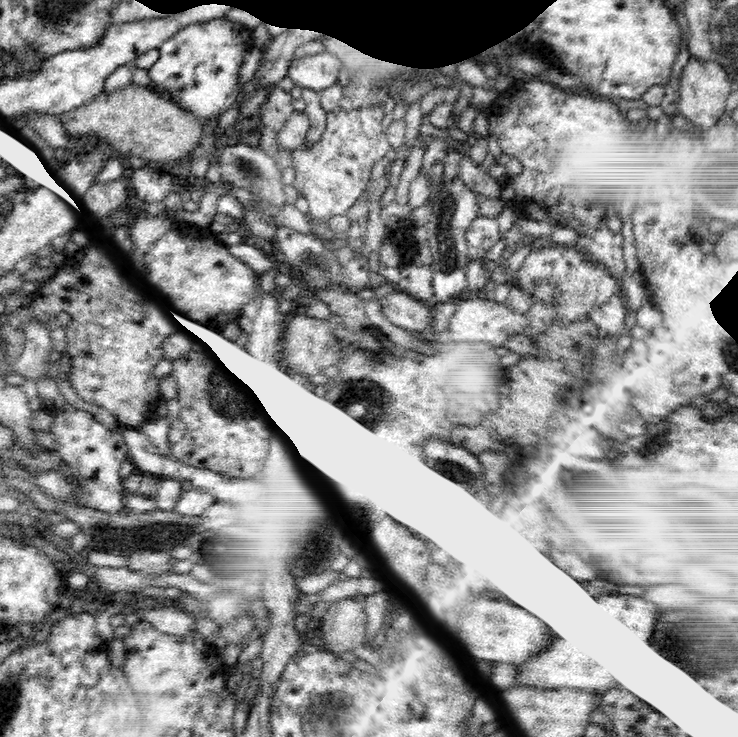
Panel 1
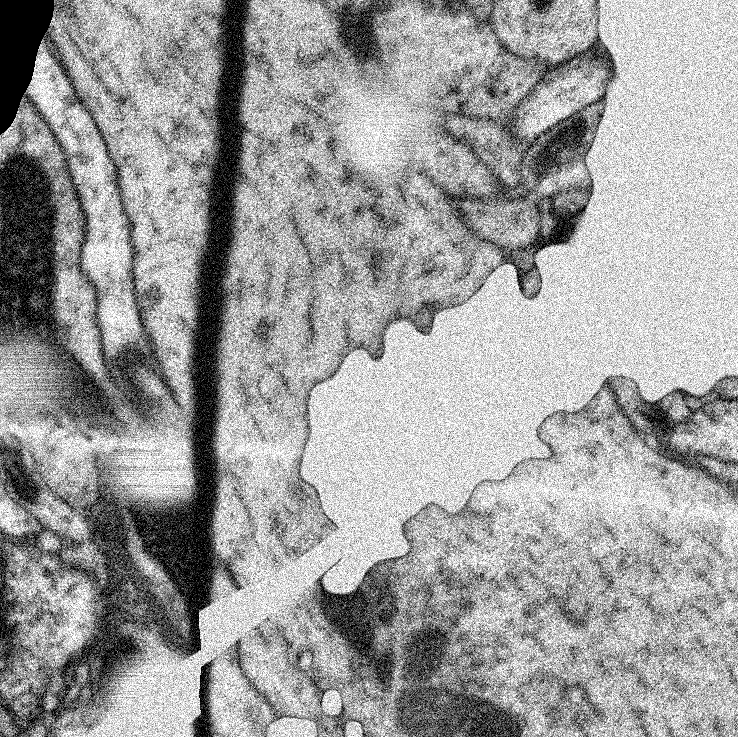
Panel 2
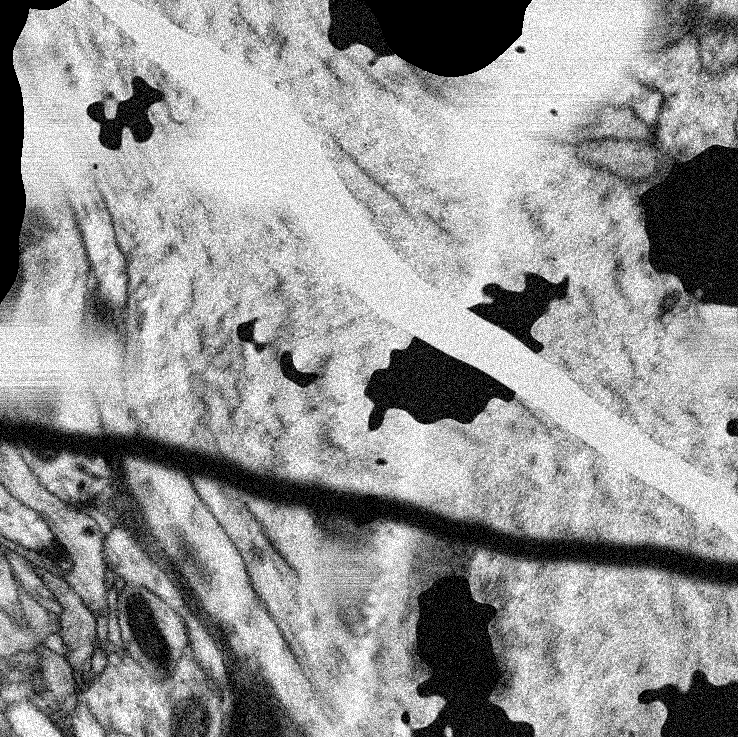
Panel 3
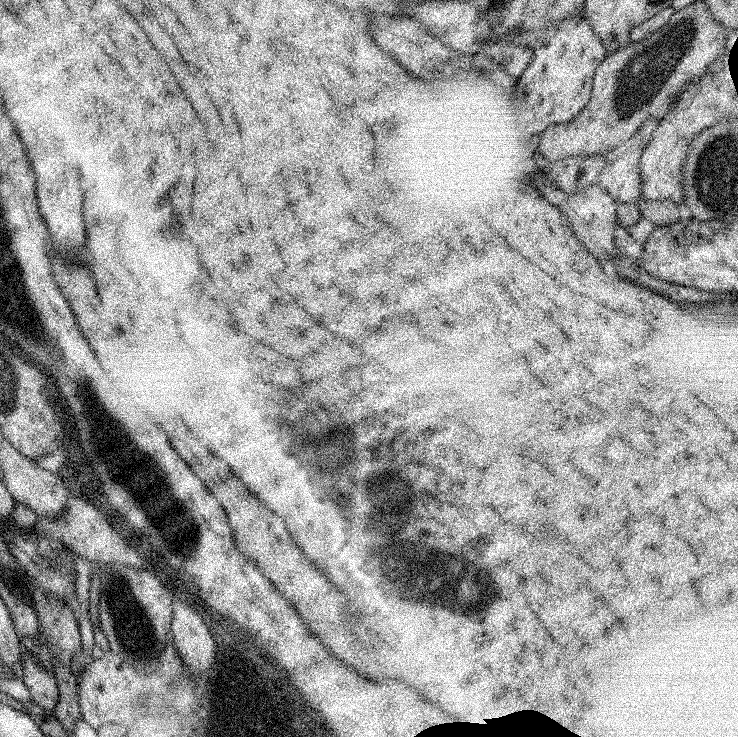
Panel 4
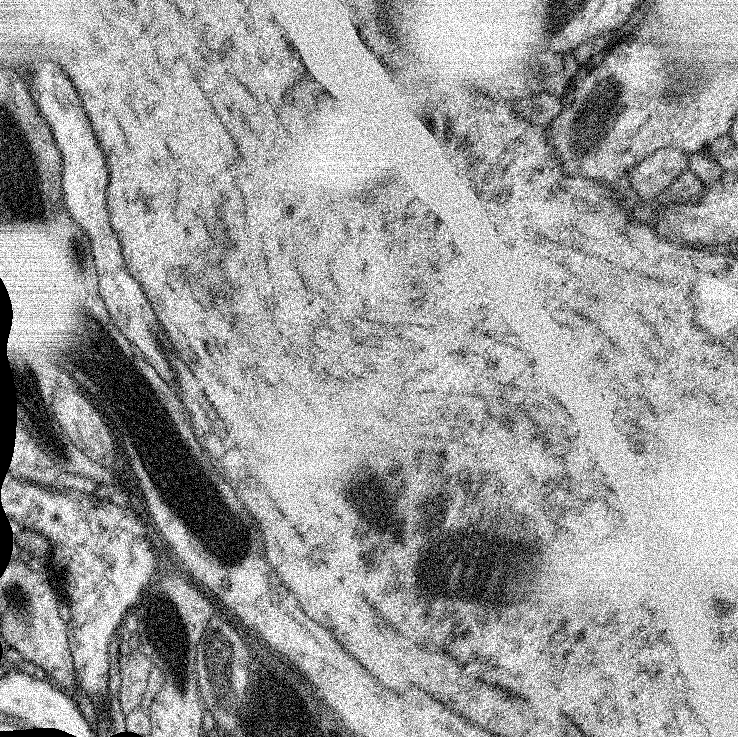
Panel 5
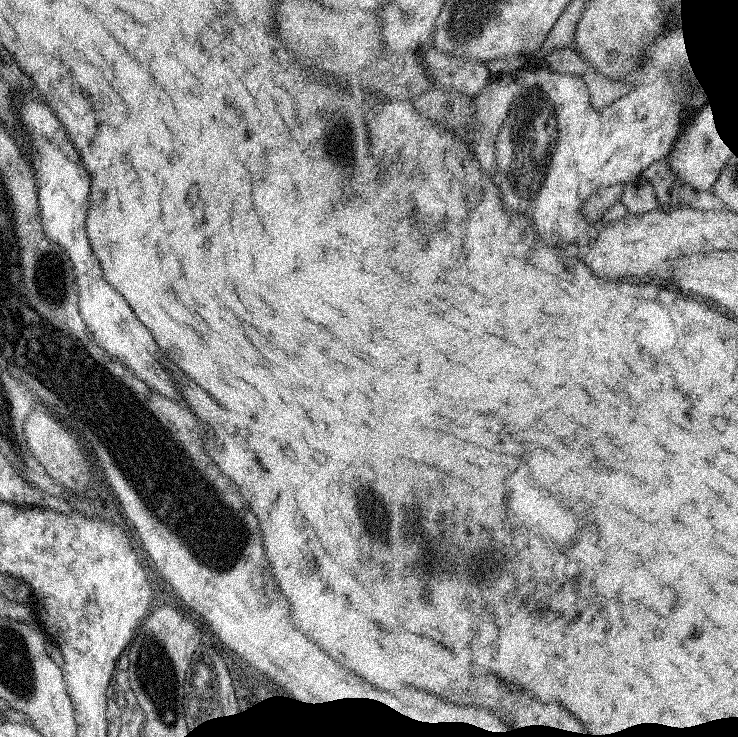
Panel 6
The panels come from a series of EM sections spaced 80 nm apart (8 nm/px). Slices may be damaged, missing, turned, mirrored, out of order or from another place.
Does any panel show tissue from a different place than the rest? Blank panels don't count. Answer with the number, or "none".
1

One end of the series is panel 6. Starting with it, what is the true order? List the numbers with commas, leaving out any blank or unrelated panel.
6, 5, 2, 4, 3

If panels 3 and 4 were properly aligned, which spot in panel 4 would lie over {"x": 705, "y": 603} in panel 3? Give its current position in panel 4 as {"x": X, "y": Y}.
{"x": 652, "y": 515}

